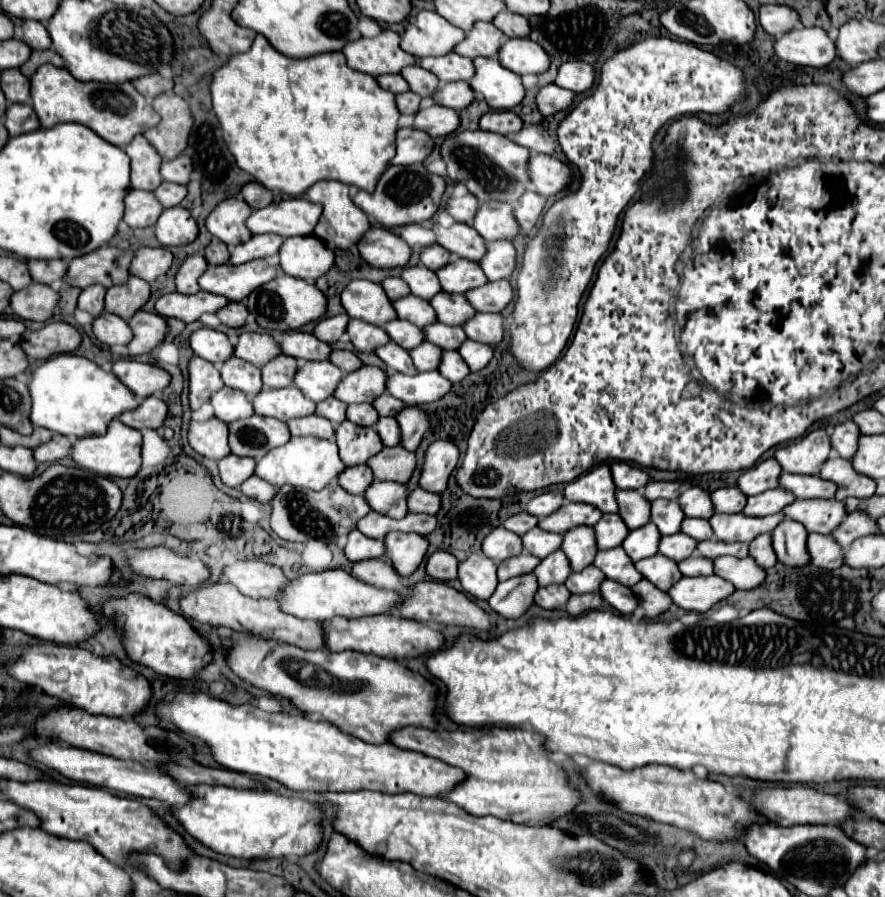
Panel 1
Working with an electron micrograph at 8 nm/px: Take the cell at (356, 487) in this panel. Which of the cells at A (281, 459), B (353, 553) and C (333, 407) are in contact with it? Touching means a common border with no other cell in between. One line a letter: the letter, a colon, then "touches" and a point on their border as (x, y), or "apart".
A: touches (339, 473)
B: apart
C: apart

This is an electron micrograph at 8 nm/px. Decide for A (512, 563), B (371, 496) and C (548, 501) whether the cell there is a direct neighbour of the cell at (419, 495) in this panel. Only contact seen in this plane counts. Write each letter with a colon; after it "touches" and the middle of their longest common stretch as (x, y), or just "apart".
A: apart
B: touches (406, 502)
C: apart

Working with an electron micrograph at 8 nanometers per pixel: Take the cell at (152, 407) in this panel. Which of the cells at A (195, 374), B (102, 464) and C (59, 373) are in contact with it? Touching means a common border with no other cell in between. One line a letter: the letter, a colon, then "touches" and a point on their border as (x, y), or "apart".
A: apart
B: touches (128, 425)
C: touches (129, 409)

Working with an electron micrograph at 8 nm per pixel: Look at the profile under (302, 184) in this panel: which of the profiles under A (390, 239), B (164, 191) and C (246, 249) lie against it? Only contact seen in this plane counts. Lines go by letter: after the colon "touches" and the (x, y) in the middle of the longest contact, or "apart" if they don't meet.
A: apart
B: apart
C: apart

